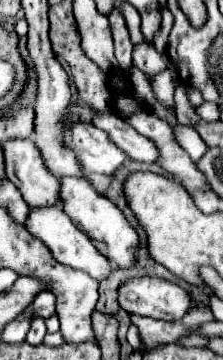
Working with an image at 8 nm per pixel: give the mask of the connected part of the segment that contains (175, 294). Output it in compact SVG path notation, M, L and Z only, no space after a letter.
M158 276L132 278L118 290L118 296L128 314L156 320L180 320L190 310L190 294Z

